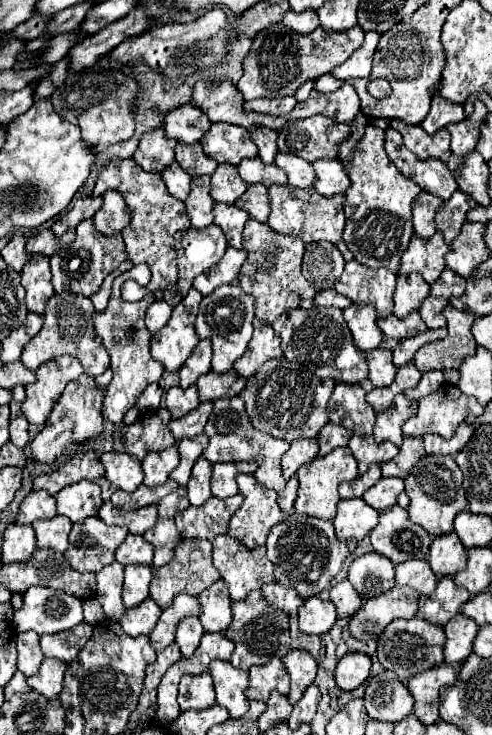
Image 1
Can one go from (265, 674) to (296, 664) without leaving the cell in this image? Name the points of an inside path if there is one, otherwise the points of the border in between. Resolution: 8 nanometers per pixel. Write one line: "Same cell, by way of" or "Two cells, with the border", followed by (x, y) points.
Two cells, with the border (282, 658), (286, 670), (289, 672), (290, 675), (290, 691), (287, 695)

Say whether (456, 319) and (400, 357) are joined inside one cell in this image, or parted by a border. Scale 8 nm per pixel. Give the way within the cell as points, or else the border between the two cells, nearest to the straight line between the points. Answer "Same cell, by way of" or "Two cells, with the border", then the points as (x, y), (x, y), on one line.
Two cells, with the border (413, 360), (421, 347), (433, 341), (444, 339), (448, 335), (446, 328)

